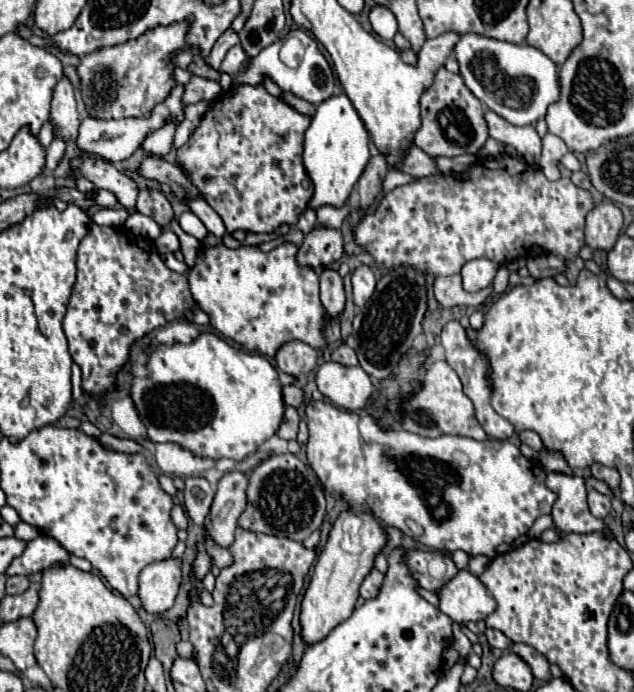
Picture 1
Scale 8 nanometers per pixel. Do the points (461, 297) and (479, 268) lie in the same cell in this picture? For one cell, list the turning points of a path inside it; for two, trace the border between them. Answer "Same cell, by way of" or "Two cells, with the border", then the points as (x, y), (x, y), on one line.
Two cells, with the border (460, 274), (462, 275), (462, 283), (466, 291), (478, 292), (492, 285)

